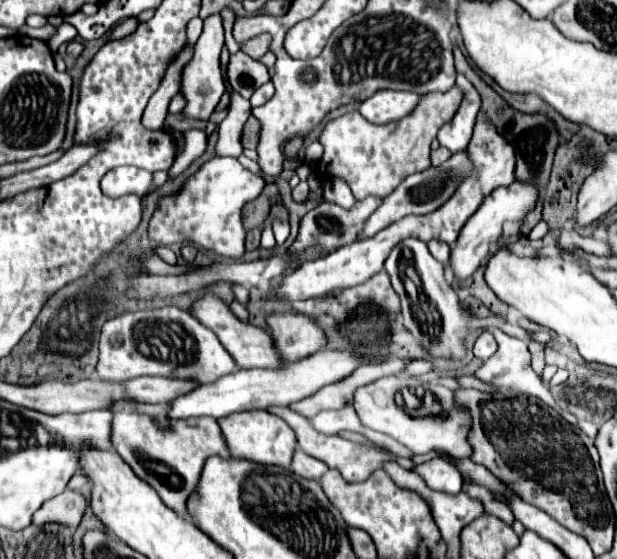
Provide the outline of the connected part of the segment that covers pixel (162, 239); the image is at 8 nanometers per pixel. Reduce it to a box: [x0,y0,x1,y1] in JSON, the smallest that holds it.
[149,157,265,259]

